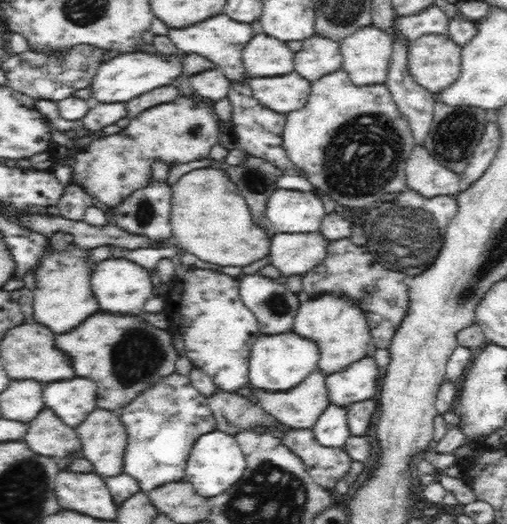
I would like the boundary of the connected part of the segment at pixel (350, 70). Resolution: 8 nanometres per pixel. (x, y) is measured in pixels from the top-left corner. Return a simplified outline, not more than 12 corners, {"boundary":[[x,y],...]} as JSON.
{"boundary":[[375,24],[339,41],[355,87],[386,84],[392,34]]}

